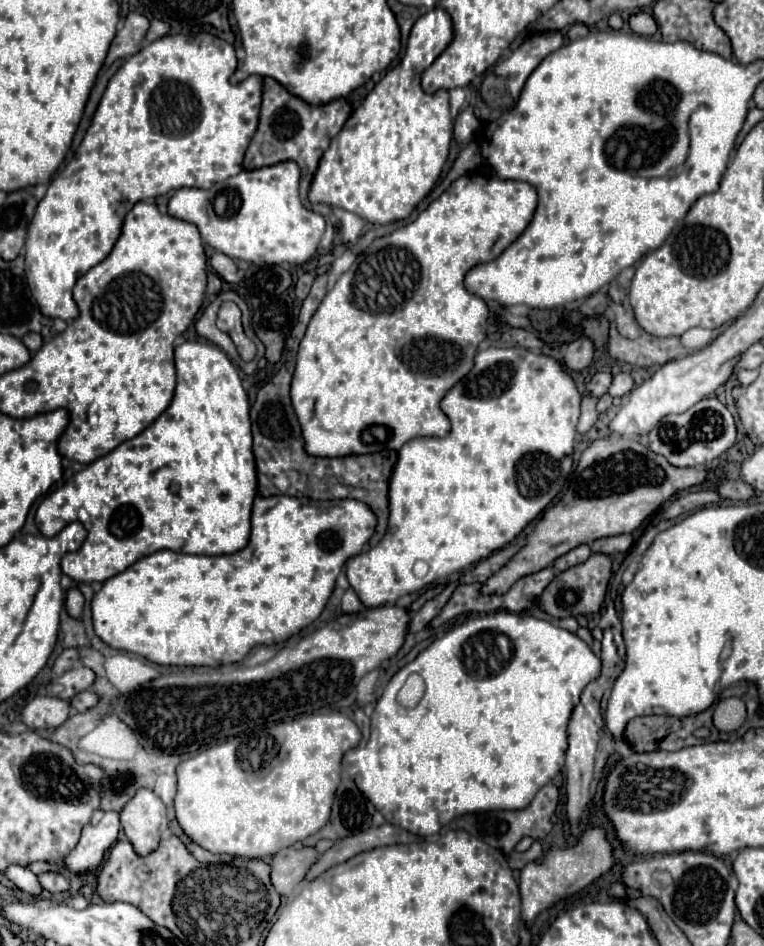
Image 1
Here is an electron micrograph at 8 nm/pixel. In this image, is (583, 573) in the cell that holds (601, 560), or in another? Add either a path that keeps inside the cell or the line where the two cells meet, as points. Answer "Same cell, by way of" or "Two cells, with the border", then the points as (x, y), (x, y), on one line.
Same cell, by way of (592, 565)

